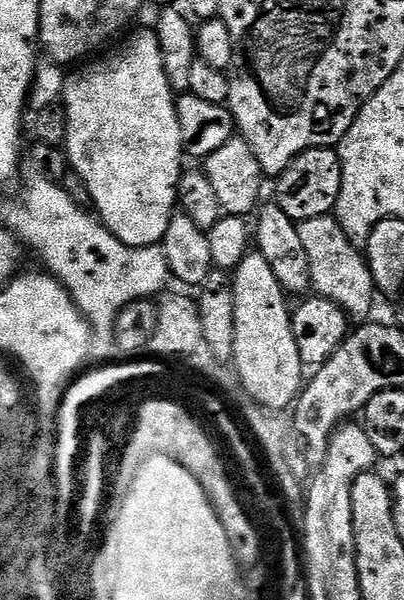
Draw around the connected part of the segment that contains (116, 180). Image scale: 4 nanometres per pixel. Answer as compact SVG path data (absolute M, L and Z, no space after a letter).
M149 29L149 31L137 31L133 36L130 37L129 40L126 41L125 44L122 45L118 51L113 51L110 53L106 59L101 59L98 63L93 63L90 67L82 66L80 69L82 71L77 71L68 76L65 81L65 93L63 96L63 106L65 108L65 112L67 113L67 137L65 138L63 144L63 151L67 156L68 166L72 168L72 170L76 171L76 173L83 179L86 183L87 190L90 191L90 195L93 198L92 206L94 208L97 207L96 214L99 216L102 223L105 224L106 227L109 228L109 231L117 238L119 241L123 241L127 245L131 245L132 247L155 247L158 246L164 240L165 234L167 233L167 225L171 221L171 217L175 214L175 208L178 206L177 202L177 186L179 185L179 181L181 180L181 172L183 170L183 164L181 164L181 159L183 160L183 152L181 150L181 134L179 133L179 117L177 116L177 100L175 98L175 92L172 87L169 86L169 78L167 77L167 73L165 72L165 66L163 65L163 57L161 56L161 50L159 49L159 41L157 40L157 32L156 30Z

